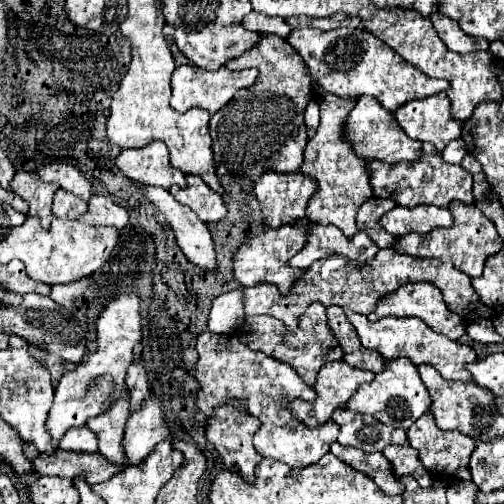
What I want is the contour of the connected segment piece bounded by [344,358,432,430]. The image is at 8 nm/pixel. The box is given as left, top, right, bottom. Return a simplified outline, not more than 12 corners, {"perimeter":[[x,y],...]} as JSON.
{"perimeter":[[408,358],[362,384],[344,408],[408,430],[432,404]]}

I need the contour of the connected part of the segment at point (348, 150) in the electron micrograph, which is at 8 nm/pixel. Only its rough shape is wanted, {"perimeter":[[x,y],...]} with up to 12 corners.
{"perimeter":[[318,88],[320,126],[304,174],[318,182],[306,217],[358,232],[372,186],[368,164],[342,134],[358,98]]}

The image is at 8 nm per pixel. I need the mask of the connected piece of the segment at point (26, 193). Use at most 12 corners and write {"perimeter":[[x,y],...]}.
{"perimeter":[[18,170],[12,192],[30,204],[28,216],[50,226],[52,196],[60,186]]}

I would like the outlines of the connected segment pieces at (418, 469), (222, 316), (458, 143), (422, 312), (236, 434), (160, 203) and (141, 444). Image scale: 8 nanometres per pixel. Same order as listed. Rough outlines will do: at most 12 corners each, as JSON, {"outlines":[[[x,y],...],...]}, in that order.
{"outlines":[[[408,444],[388,446],[384,456],[398,476],[412,476],[420,486],[434,478],[422,468]],[[242,288],[218,296],[208,330],[234,332],[244,320]],[[454,140],[444,148],[446,162],[460,164],[468,154],[464,140]],[[404,284],[368,318],[416,316],[450,340],[466,322],[432,284]],[[232,412],[208,420],[206,438],[224,466],[254,482],[260,420]],[[140,190],[168,218],[184,256],[216,272],[208,226],[168,190]],[[158,396],[132,412],[128,464],[144,460],[170,434]]]}

